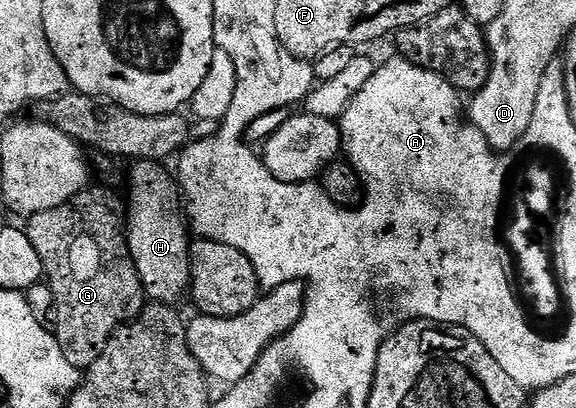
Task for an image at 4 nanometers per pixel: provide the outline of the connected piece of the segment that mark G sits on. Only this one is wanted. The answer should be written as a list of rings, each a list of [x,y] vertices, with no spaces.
[[[91,186],[82,194],[74,196],[68,204],[38,212],[25,224],[27,237],[39,248],[51,289],[57,295],[62,322],[55,334],[65,347],[71,364],[80,370],[91,368],[97,358],[102,356],[115,333],[138,318],[147,306],[143,280],[136,269],[131,247],[122,242],[126,235],[127,204],[124,199],[119,200],[119,196],[118,191]]]

